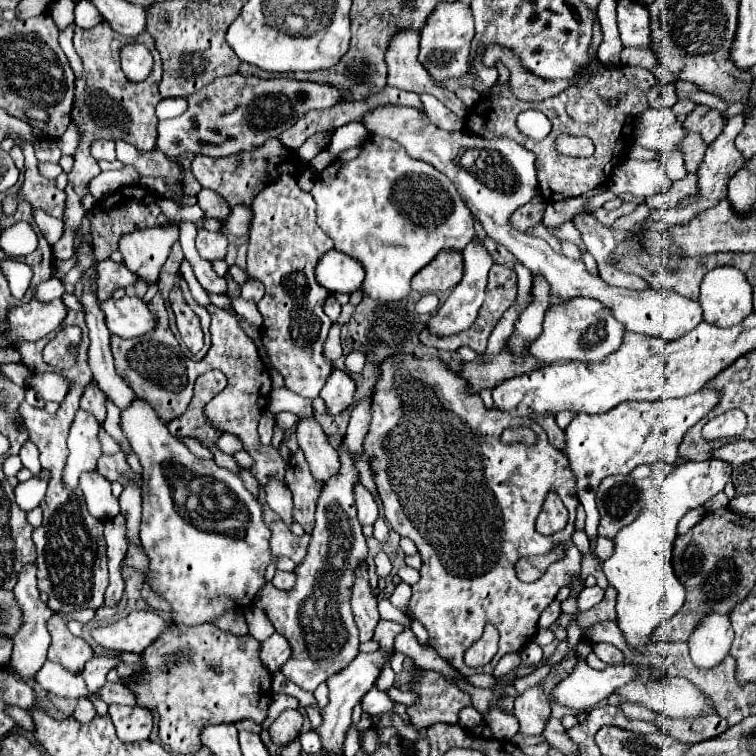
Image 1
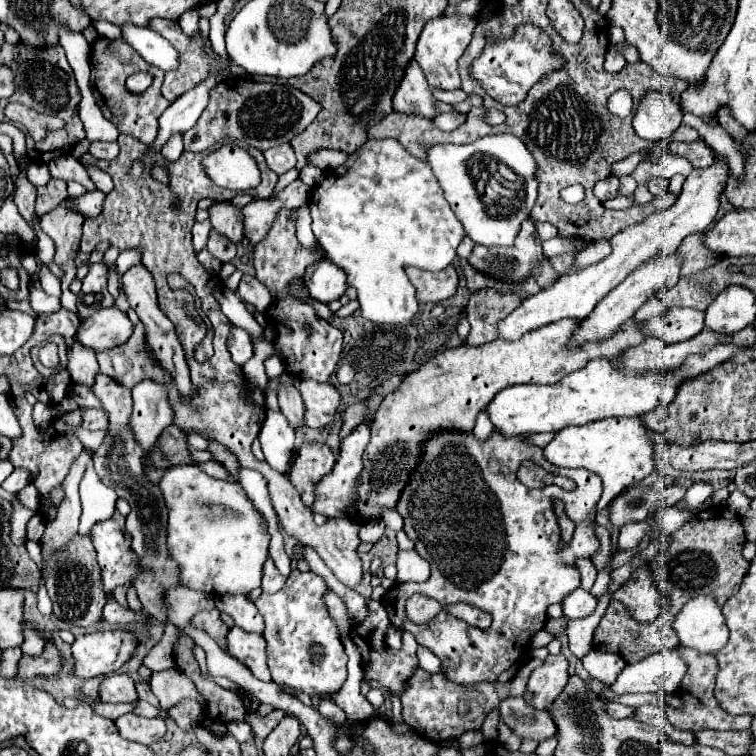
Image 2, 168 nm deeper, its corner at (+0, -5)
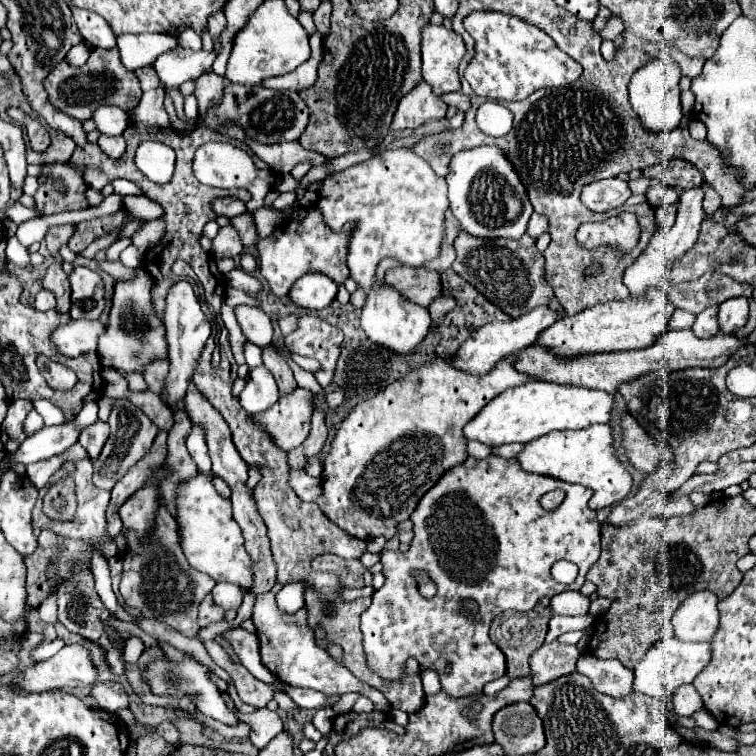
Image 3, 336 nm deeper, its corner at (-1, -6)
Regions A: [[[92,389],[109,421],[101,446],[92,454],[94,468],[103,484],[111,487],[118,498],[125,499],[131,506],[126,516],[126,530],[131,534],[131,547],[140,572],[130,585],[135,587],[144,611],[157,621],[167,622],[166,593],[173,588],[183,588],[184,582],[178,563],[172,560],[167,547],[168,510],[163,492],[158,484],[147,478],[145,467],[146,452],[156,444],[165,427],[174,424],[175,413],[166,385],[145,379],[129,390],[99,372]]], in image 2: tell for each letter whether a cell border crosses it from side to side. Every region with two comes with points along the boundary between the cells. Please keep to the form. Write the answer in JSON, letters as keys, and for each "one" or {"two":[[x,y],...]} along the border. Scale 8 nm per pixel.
{"A":{"two":[[132,390],[132,412],[129,417],[129,426],[132,429],[134,439],[145,452]]}}

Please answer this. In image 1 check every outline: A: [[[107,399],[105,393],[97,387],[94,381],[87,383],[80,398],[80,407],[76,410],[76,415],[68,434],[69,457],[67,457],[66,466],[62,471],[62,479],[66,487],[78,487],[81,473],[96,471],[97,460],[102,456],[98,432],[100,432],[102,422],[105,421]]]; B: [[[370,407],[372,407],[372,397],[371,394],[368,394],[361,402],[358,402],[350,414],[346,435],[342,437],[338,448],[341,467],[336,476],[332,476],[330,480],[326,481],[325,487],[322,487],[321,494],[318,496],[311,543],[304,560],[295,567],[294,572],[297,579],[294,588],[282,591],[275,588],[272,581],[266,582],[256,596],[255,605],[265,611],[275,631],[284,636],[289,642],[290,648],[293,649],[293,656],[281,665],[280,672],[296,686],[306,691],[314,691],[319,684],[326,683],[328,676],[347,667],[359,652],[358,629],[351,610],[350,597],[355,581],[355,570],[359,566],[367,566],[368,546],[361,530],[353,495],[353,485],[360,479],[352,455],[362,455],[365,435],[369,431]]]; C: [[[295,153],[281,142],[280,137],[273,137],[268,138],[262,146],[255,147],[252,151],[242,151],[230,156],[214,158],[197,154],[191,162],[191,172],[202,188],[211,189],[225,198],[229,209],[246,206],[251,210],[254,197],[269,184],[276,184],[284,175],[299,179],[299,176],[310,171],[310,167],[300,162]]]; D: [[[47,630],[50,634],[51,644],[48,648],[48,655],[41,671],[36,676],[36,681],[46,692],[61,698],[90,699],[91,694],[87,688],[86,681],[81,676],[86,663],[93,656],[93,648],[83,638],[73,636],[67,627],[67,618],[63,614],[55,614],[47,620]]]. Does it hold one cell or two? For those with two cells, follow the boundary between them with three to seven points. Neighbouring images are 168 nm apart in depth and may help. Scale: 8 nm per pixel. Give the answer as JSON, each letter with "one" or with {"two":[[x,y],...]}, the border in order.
{"A":{"two":[[80,407],[87,410],[101,423]]},"B":"one","C":"one","D":{"two":[[47,659],[55,661],[73,673],[80,674]]}}

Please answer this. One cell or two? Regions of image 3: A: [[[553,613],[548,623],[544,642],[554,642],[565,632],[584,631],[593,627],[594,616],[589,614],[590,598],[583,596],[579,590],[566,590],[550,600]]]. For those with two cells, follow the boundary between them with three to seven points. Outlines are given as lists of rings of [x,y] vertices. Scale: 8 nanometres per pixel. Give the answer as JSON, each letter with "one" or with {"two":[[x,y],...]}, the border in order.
{"A":{"two":[[553,614],[570,616],[588,614]]}}

